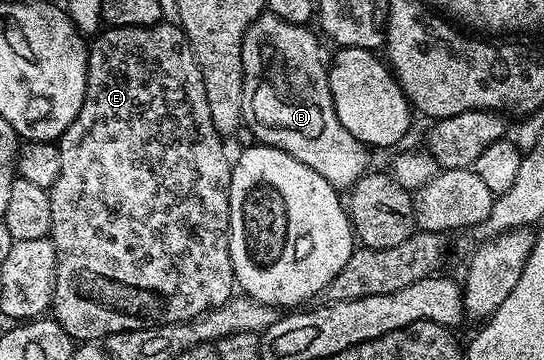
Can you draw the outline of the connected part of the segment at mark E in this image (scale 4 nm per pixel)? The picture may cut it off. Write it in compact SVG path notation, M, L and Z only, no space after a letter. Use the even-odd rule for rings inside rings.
M159 22L152 26L144 26L143 28L115 28L110 26L105 30L99 31L89 45L86 57L86 93L84 94L84 102L80 106L76 118L68 126L68 130L64 130L64 134L56 143L58 153L60 154L60 174L56 174L56 182L48 190L50 201L52 202L52 226L50 227L48 238L54 243L54 249L56 250L56 278L54 279L52 316L53 319L58 321L59 326L70 335L71 340L75 342L102 342L105 341L106 337L117 332L127 332L137 328L155 328L161 324L179 324L185 320L196 318L208 310L224 306L224 302L232 299L236 292L232 258L230 257L230 169L232 160L231 157L226 157L226 152L222 149L222 144L224 144L223 137L219 136L216 126L212 126L212 110L208 110L208 94L204 94L204 78L200 74L200 66L196 62L188 38L178 24Z

